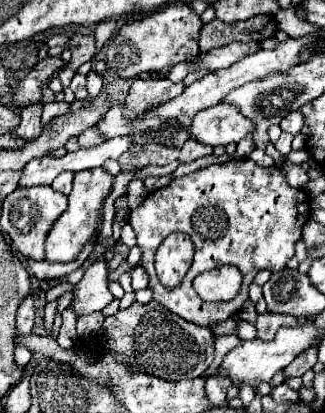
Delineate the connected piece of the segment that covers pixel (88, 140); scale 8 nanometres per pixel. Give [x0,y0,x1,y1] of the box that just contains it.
[79,128,103,148]

